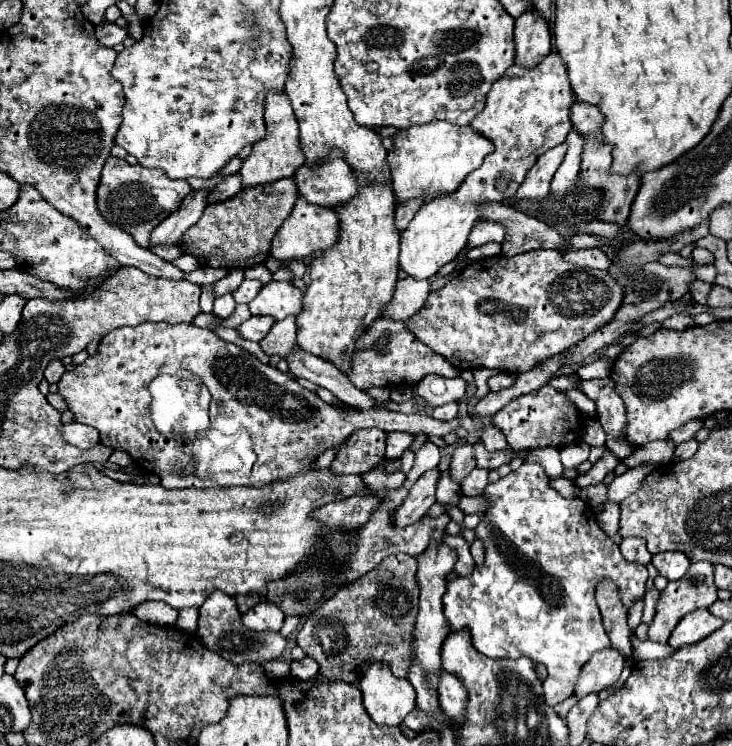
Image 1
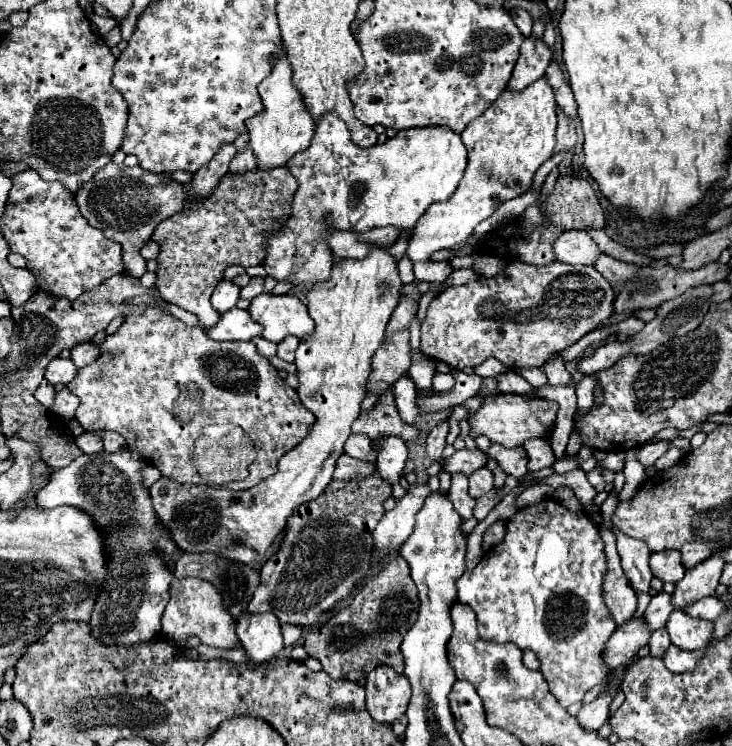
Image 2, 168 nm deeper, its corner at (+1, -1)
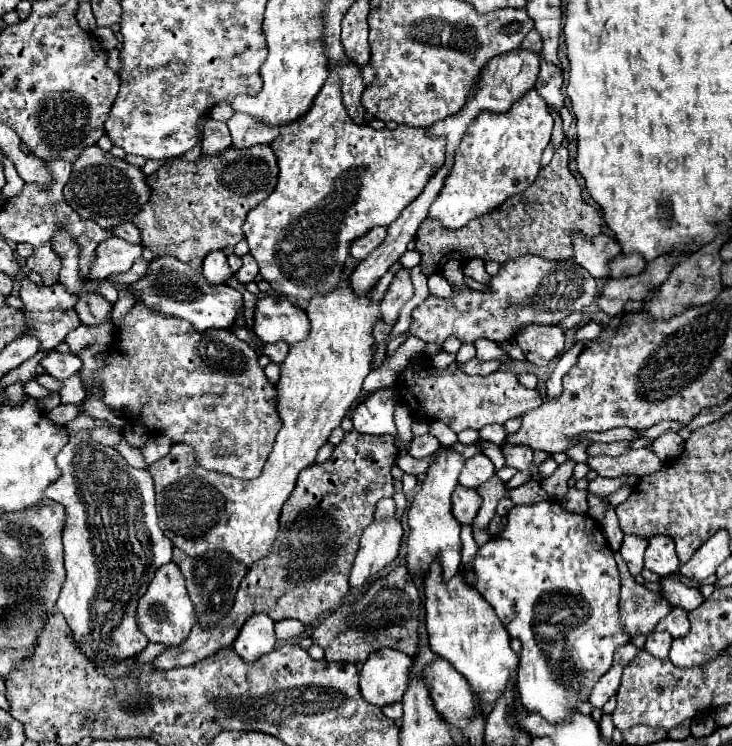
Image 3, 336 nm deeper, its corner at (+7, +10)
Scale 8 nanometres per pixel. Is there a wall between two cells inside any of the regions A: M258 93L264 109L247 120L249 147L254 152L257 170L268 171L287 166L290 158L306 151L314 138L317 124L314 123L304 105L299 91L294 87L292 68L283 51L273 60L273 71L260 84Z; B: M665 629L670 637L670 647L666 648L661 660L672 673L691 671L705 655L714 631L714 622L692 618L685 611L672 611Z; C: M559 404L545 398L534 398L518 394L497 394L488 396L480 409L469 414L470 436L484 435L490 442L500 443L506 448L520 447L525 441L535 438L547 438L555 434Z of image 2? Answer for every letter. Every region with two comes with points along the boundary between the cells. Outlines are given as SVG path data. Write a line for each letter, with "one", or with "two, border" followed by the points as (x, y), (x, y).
A: one
B: two, border (671, 644), (687, 650), (704, 648)
C: one

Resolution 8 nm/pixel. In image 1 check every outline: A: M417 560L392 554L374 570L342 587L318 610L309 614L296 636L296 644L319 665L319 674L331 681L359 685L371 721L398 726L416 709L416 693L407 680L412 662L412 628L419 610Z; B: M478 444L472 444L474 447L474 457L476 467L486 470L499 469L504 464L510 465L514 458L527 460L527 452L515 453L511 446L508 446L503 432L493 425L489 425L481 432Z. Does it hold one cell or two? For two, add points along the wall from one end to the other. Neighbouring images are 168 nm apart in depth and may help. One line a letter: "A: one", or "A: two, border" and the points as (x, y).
A: two, border (405, 679), (395, 675), (382, 661), (375, 661), (364, 672), (359, 680), (359, 684)
B: two, border (478, 443), (481, 443), (488, 451), (511, 451)

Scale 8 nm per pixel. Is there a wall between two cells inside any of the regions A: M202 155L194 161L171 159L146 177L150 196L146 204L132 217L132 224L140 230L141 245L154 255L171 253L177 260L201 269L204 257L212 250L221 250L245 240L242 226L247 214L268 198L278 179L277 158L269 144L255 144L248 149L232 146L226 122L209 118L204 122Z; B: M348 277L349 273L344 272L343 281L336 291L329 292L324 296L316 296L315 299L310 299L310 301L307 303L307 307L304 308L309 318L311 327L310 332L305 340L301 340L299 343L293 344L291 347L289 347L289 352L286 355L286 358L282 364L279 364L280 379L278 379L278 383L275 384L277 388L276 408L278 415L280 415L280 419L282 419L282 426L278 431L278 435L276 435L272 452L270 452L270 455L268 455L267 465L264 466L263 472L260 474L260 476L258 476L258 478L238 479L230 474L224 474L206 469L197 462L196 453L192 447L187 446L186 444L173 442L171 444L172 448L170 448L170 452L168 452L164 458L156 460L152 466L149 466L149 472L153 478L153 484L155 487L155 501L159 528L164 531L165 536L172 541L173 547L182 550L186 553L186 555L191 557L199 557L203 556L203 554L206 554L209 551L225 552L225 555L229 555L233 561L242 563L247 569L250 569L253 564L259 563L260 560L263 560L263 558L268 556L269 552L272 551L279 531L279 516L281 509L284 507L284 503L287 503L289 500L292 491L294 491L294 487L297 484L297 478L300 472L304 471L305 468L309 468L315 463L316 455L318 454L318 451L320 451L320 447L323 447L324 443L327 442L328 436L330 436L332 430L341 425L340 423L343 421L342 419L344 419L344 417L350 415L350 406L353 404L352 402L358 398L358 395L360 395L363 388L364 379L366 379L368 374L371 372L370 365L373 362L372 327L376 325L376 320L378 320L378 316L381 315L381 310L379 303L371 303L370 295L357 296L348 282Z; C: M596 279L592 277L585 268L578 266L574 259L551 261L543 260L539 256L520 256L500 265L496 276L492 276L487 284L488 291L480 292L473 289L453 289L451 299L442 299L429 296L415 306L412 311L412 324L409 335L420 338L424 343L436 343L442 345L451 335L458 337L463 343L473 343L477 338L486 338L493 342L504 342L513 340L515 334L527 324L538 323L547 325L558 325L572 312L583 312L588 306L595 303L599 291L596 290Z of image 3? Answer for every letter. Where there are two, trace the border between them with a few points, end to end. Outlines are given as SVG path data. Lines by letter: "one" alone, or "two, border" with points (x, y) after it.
A: two, border (231, 145), (212, 155), (202, 155)
B: one
C: one

